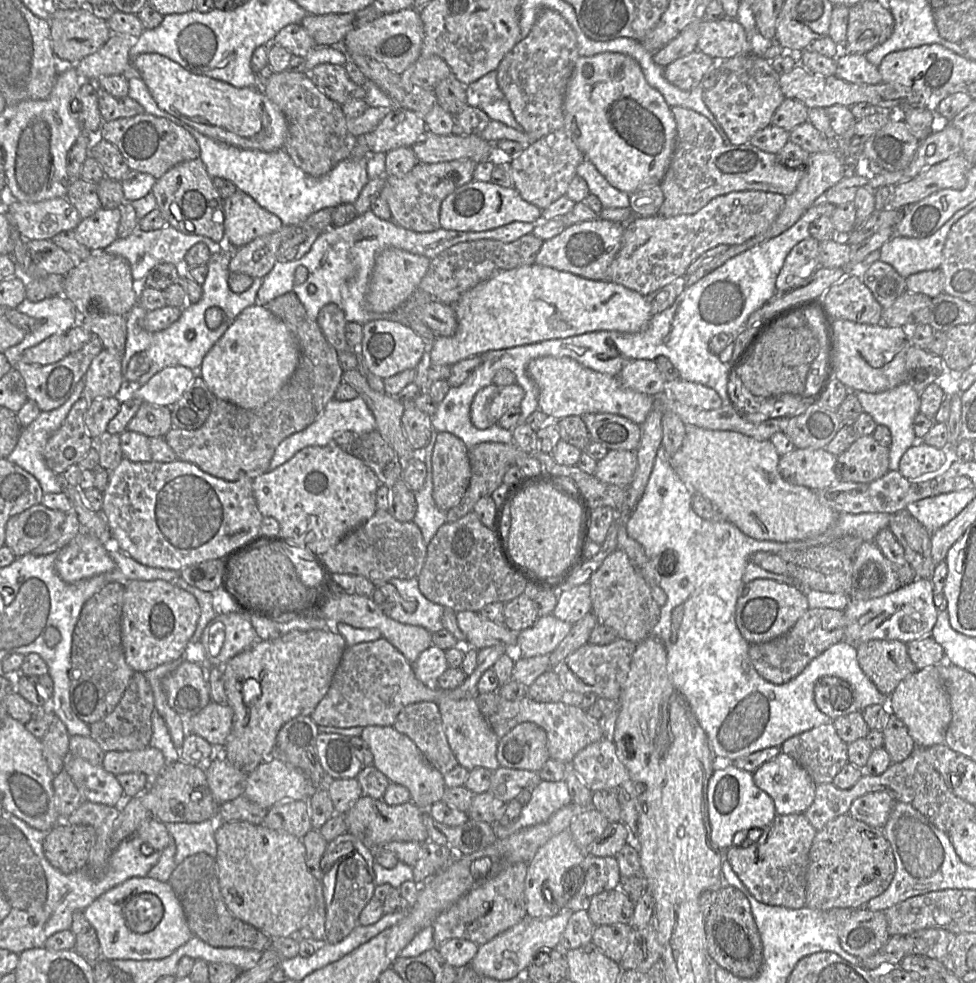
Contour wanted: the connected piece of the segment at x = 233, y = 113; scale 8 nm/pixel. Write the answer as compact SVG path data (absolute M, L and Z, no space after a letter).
M158 53L134 57L131 64L145 82L158 107L200 133L241 149L274 151L283 148L288 124L283 113L265 96L263 88L237 88L194 74Z

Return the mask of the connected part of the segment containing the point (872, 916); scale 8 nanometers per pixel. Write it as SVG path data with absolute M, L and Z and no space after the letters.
M833 908L824 912L824 919L835 929L844 950L865 959L878 952L891 937L884 911L859 908Z

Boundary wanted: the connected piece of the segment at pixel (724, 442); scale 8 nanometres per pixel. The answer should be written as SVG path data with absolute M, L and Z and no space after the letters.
M686 425L682 445L669 458L669 463L692 492L702 494L716 511L722 513L726 520L749 537L756 540L790 542L824 533L834 525L838 513L823 504L813 489L785 480L778 470L779 458L780 455L769 439L757 440L735 431Z

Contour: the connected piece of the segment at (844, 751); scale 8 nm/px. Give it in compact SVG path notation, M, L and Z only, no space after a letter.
M833 723L822 724L787 739L781 745L781 751L801 765L816 784L832 783L839 771L849 763L848 744L839 737Z

